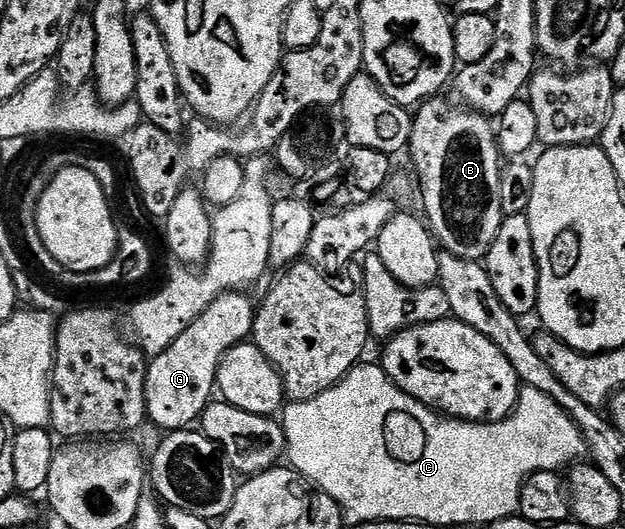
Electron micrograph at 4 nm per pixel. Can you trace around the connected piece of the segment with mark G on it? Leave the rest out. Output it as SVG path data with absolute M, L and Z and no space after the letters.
M243 291L225 292L188 326L172 345L151 357L146 374L146 416L151 423L165 433L170 433L191 429L199 421L209 404L213 403L214 393L217 391L216 376L219 373L219 364L232 347L245 343L251 337L256 309L257 305L252 304L251 298Z

